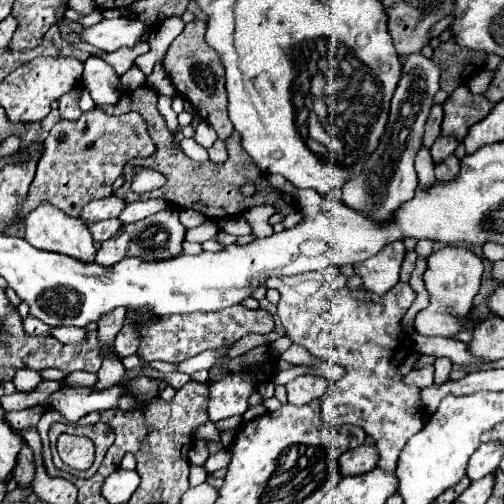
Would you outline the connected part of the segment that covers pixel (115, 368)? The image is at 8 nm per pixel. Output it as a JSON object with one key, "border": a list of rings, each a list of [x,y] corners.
{"border":[[[105,359],[103,365],[101,365],[101,369],[97,371],[99,379],[97,379],[95,387],[97,389],[113,387],[113,385],[117,385],[125,377],[125,373],[127,373],[127,369],[121,365],[119,359]]]}

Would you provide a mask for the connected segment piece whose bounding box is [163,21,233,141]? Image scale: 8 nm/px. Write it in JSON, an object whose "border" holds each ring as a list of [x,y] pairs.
{"border":[[[205,21],[187,23],[183,33],[169,45],[169,49],[163,57],[163,65],[165,65],[165,71],[167,71],[175,91],[179,95],[183,95],[183,99],[187,99],[193,105],[193,109],[199,113],[199,117],[203,121],[207,121],[209,125],[213,125],[219,139],[225,141],[233,129],[231,129],[231,121],[229,121],[229,129],[227,129],[227,93],[225,93],[223,67],[219,63],[219,55],[205,43],[205,31],[207,31]]]}

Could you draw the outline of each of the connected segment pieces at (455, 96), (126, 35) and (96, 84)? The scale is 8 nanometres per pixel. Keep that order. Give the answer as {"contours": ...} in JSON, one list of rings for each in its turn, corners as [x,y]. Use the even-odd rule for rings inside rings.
{"contours":[[[[459,85],[449,99],[443,103],[445,119],[443,119],[443,135],[455,135],[463,139],[467,129],[487,117],[493,103],[485,99],[485,95],[475,95],[469,91],[467,85]]],[[[117,17],[117,19],[105,19],[81,33],[83,41],[105,49],[105,51],[117,51],[121,47],[135,47],[141,43],[145,33],[151,31],[151,25],[131,19],[131,17]]],[[[89,57],[85,61],[83,85],[91,91],[93,101],[99,105],[113,105],[121,97],[119,77],[115,75],[113,67],[109,63],[105,63],[103,59]]]]}

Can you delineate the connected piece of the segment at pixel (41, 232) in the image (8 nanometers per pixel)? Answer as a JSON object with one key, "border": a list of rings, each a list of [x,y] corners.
{"border":[[[39,203],[39,207],[35,207],[35,211],[27,213],[23,223],[25,223],[25,239],[33,247],[71,255],[71,257],[77,257],[81,261],[93,261],[95,259],[93,237],[91,237],[89,229],[83,225],[83,221],[77,217],[71,217],[71,215],[63,215],[63,211],[59,211],[57,207],[51,207],[51,203]]]}

